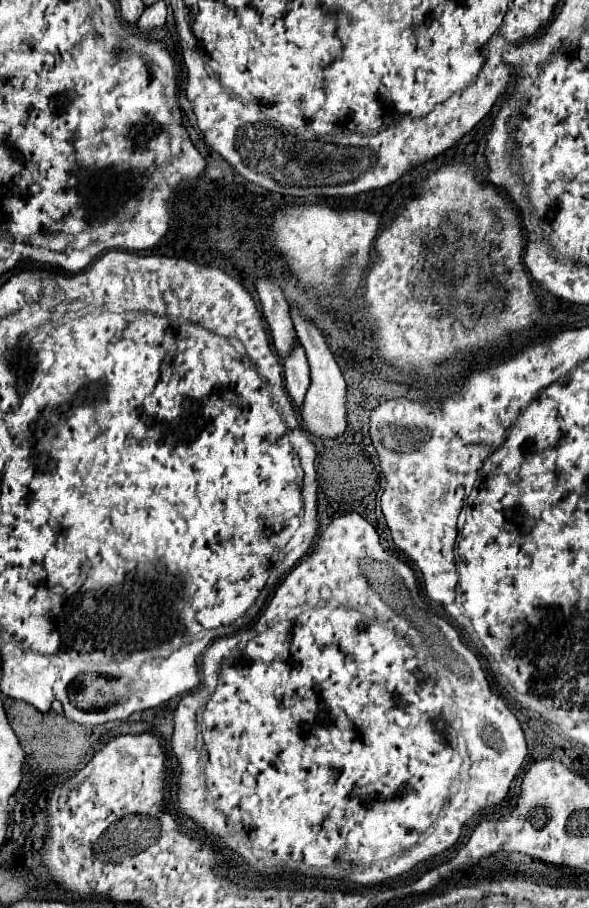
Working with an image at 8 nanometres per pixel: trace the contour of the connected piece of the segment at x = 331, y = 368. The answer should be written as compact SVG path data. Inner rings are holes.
M296 305L290 309L290 317L292 317L292 323L294 323L296 335L302 343L302 347L306 349L306 357L308 357L308 365L310 365L310 377L312 377L306 399L302 403L304 427L312 435L322 437L322 439L338 437L346 429L346 383L344 383L342 371L340 371L332 351L328 349L324 335L316 329L316 325L312 321L308 321L300 315L300 309Z

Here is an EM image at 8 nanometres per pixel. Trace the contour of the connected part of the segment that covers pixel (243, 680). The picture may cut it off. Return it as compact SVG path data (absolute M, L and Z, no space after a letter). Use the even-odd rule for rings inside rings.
M358 513L336 517L328 525L328 529L320 535L320 541L314 553L302 559L300 565L296 565L292 573L286 575L286 579L280 583L274 597L268 601L266 609L261 613L256 623L253 622L252 625L240 629L232 636L217 638L204 649L198 659L198 669L203 678L198 689L182 696L178 703L178 709L174 711L176 731L172 739L172 751L176 753L180 761L180 771L182 771L180 791L178 791L180 809L188 817L196 819L206 831L222 837L228 847L242 853L254 869L264 871L267 875L295 872L308 877L345 879L354 884L371 887L376 885L375 883L386 880L386 877L398 877L406 873L418 861L432 857L438 851L450 849L460 837L462 825L474 813L486 807L494 807L506 797L508 787L528 753L524 731L513 712L518 712L520 709L530 711L530 709L523 708L495 680L493 671L490 669L495 666L495 661L494 664L490 664L486 658L478 654L476 657L470 651L472 641L468 633L458 628L458 623L446 614L443 607L432 601L425 590L420 589L415 573L408 563L400 561L398 557L382 549L376 529L364 517L360 517Z

